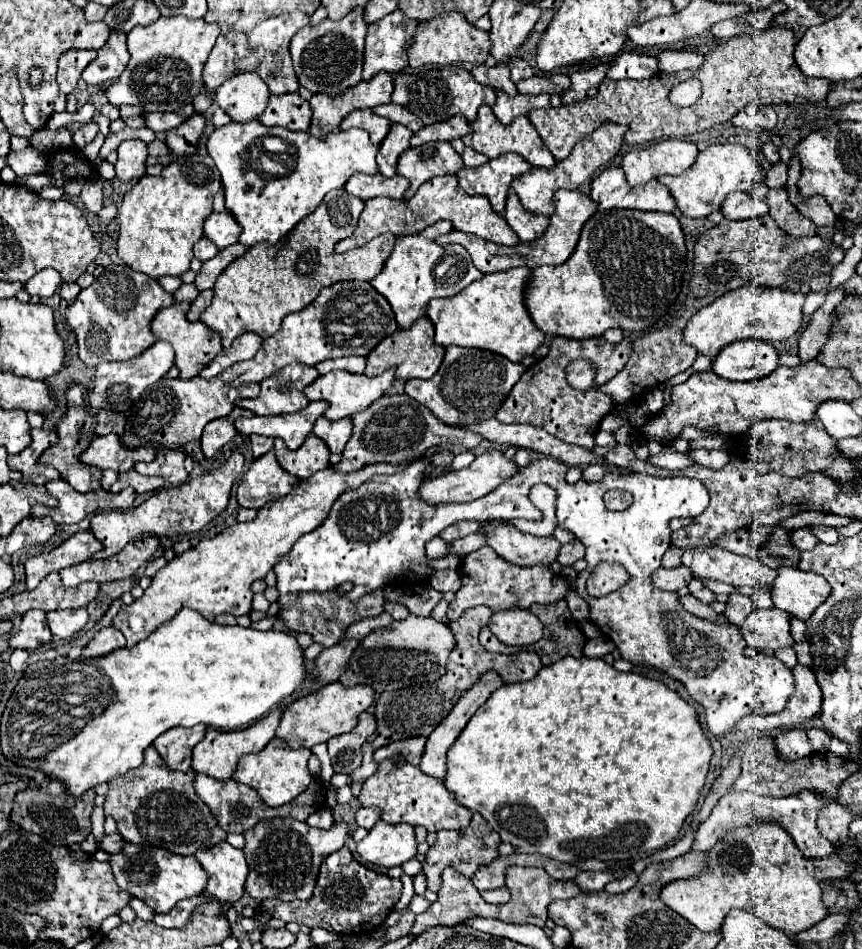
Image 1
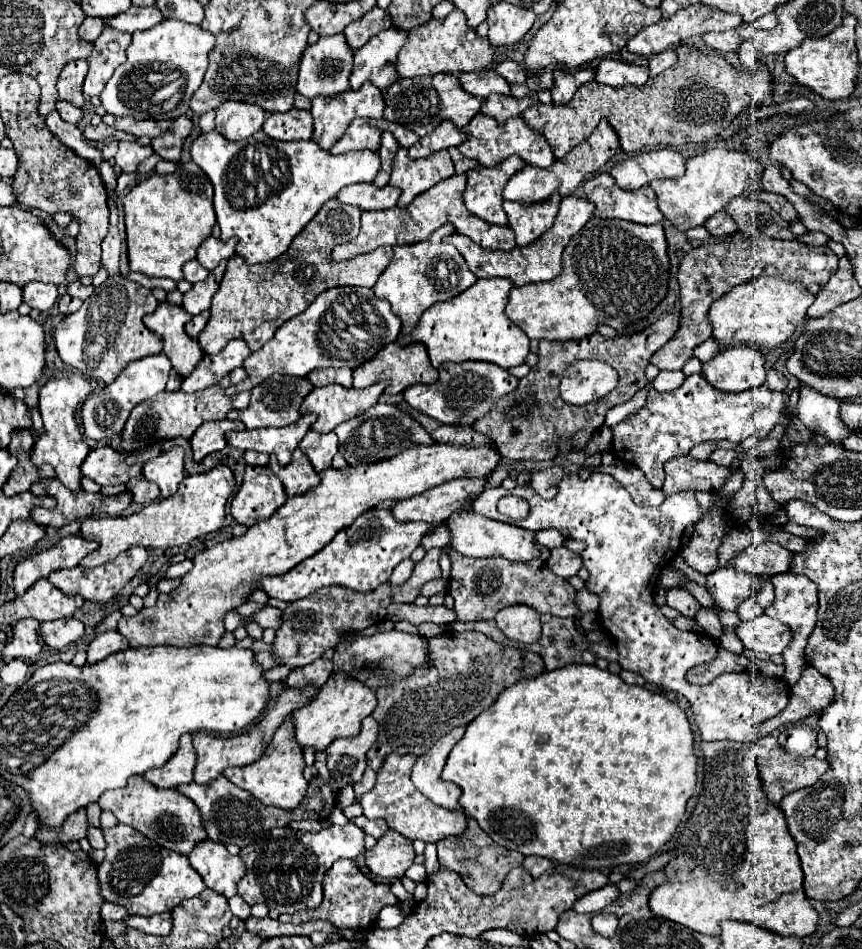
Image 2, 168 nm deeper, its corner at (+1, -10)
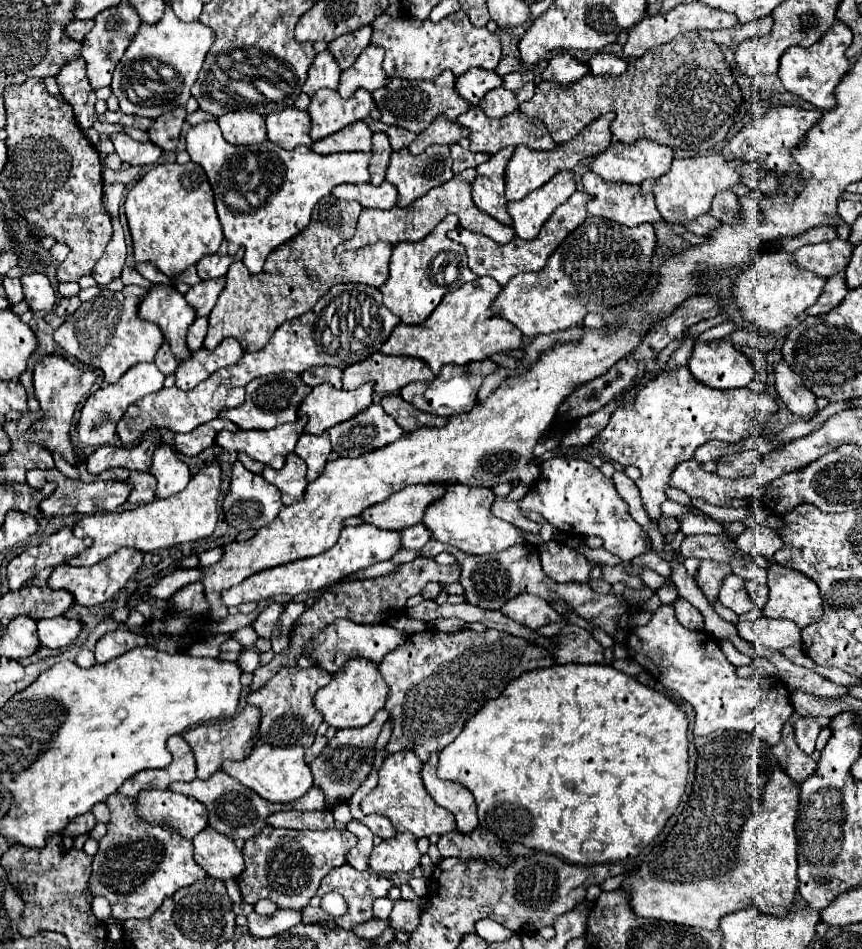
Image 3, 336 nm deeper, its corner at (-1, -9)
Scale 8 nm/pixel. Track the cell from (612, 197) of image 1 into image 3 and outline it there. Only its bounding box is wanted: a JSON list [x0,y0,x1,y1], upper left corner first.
[581,171,661,227]

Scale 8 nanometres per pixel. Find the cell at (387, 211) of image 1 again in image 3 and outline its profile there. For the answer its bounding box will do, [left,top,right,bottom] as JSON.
[335,169,515,253]

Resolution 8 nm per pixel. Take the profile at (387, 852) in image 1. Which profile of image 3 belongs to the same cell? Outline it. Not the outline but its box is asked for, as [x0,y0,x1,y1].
[369,833,419,873]

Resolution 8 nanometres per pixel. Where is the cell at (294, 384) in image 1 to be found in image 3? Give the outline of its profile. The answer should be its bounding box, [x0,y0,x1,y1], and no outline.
[219,373,311,429]

